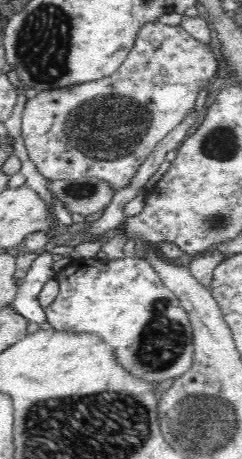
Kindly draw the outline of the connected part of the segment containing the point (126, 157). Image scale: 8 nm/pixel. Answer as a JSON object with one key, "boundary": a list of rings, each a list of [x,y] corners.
{"boundary":[[[153,22],[145,24],[138,33],[136,41],[132,49],[128,52],[125,60],[116,68],[116,71],[104,77],[101,81],[87,83],[84,85],[78,85],[73,89],[56,89],[51,92],[40,92],[34,95],[34,98],[29,99],[22,109],[22,126],[21,137],[23,139],[26,151],[28,152],[28,159],[30,163],[34,165],[34,169],[44,177],[44,179],[76,179],[80,176],[91,177],[92,179],[99,179],[104,183],[107,183],[107,187],[111,191],[117,192],[124,187],[128,187],[132,183],[132,177],[138,173],[140,166],[146,157],[152,153],[151,151],[158,145],[161,139],[186,115],[186,112],[194,106],[196,99],[198,99],[198,91],[202,87],[208,85],[208,81],[214,77],[219,68],[220,57],[214,53],[212,45],[208,43],[202,43],[202,40],[198,40],[187,33],[186,30],[180,28],[174,24],[168,25],[166,23]]]}

